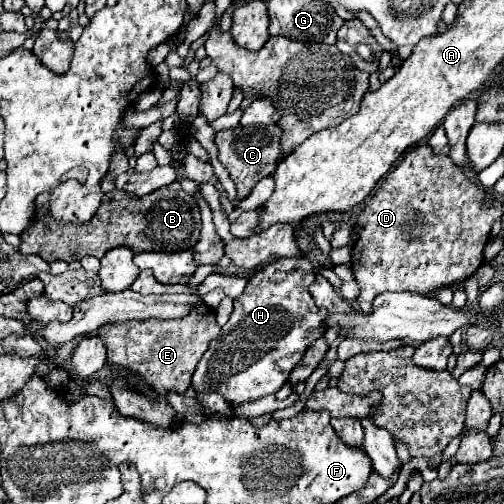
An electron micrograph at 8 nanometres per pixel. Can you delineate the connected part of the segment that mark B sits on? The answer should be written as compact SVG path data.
M174 181L168 187L160 187L156 193L148 193L140 199L122 193L120 189L114 189L104 195L96 215L86 225L58 225L56 221L48 219L47 197L49 197L48 193L45 195L42 193L36 198L37 214L34 225L24 235L20 235L22 245L18 251L24 255L40 255L48 263L56 259L72 263L72 261L80 261L86 255L102 259L106 251L120 245L130 247L134 253L188 251L200 239L202 227L200 227L198 205L190 199L190 195L184 193L178 181Z

